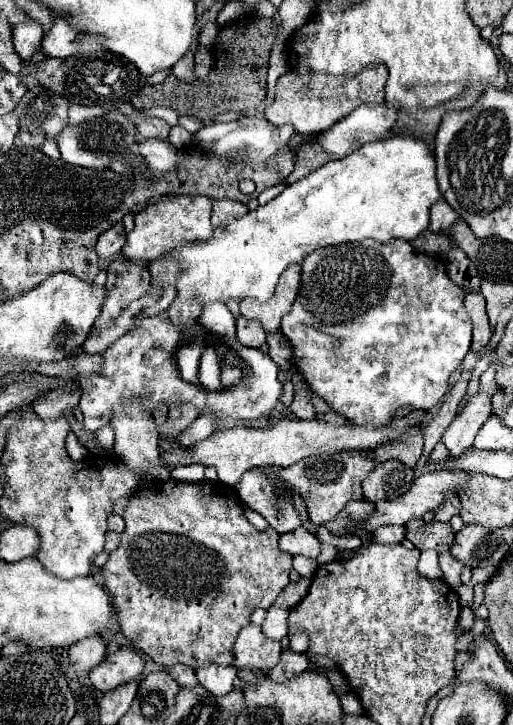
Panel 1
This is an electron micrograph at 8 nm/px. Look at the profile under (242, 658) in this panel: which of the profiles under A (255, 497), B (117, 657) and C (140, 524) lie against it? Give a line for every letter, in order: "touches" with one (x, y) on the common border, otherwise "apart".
A: apart
B: apart
C: touches (235, 641)

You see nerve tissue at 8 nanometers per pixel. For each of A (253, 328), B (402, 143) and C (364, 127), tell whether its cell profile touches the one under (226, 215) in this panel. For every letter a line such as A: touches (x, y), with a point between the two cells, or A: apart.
A: apart
B: touches (232, 219)
C: apart

